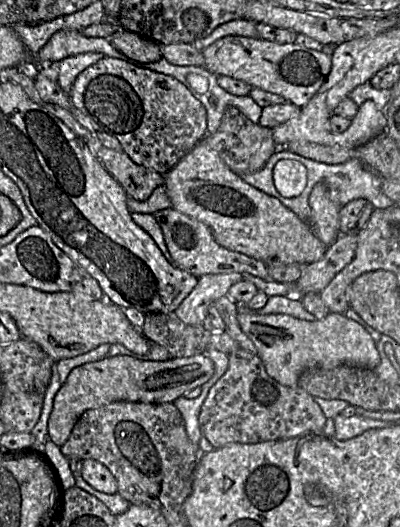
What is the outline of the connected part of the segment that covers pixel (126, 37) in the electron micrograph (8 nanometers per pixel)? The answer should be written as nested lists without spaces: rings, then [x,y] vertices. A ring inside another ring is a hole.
[[[120,28],[110,39],[113,47],[127,58],[139,63],[162,59],[161,44]]]

